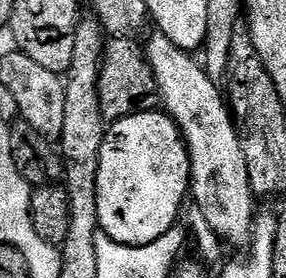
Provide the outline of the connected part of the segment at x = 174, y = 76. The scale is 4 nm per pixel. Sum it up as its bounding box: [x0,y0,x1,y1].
[144,31,256,246]

